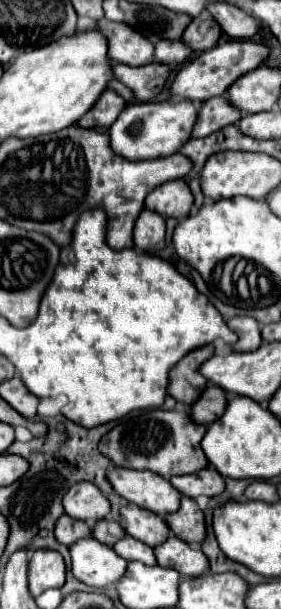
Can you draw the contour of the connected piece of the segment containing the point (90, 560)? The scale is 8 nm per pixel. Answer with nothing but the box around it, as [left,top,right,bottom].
[71,539,127,587]

